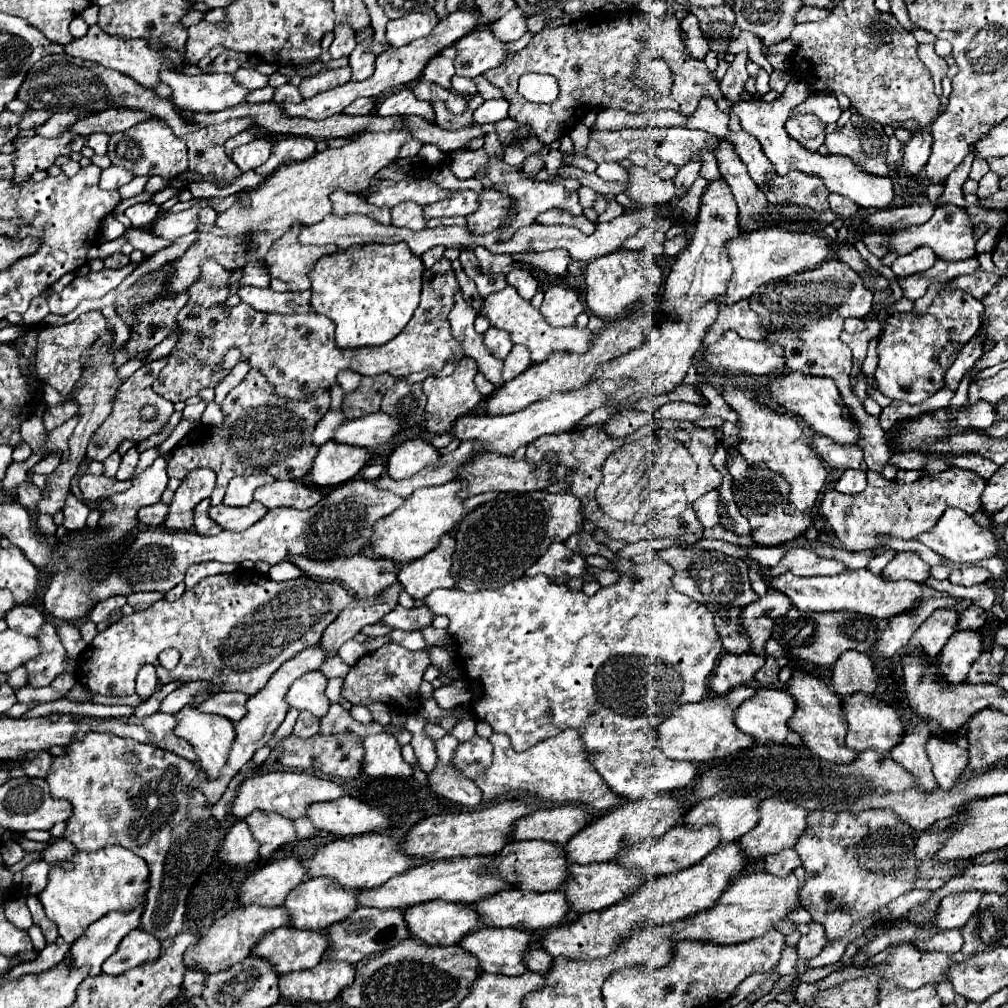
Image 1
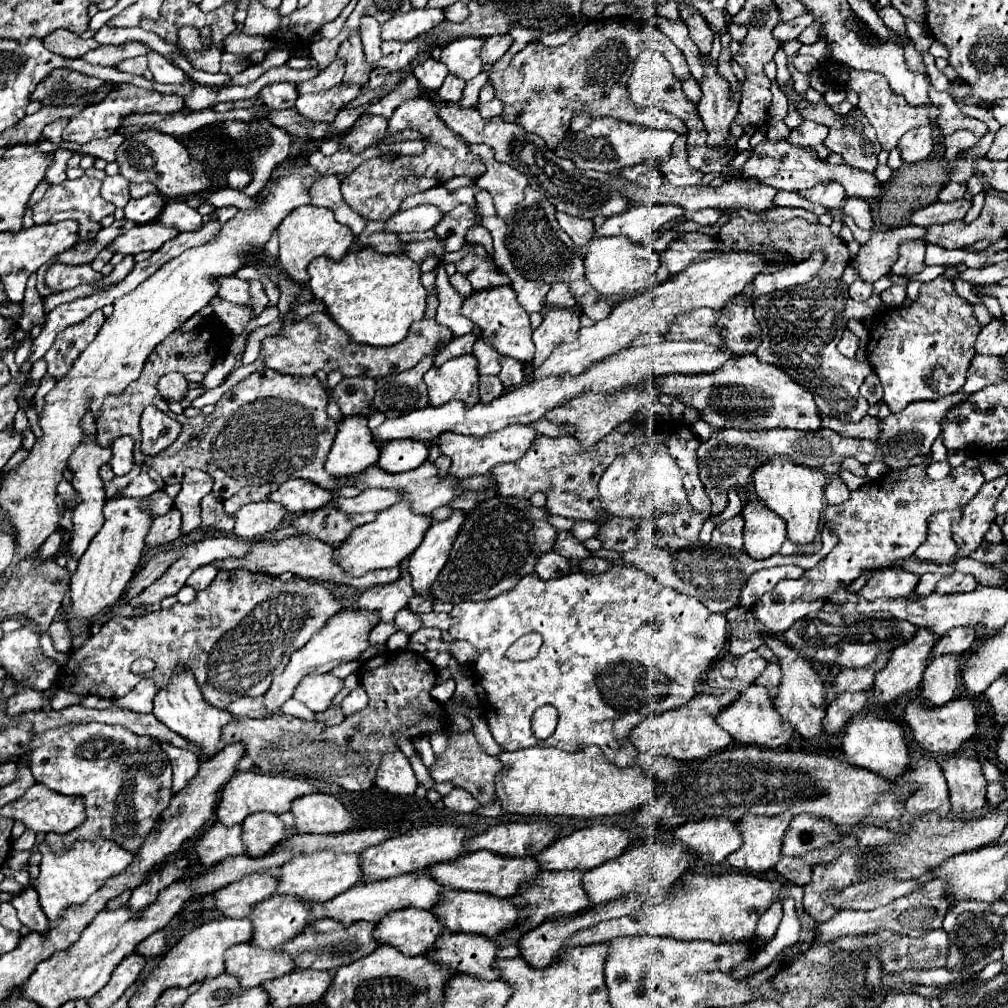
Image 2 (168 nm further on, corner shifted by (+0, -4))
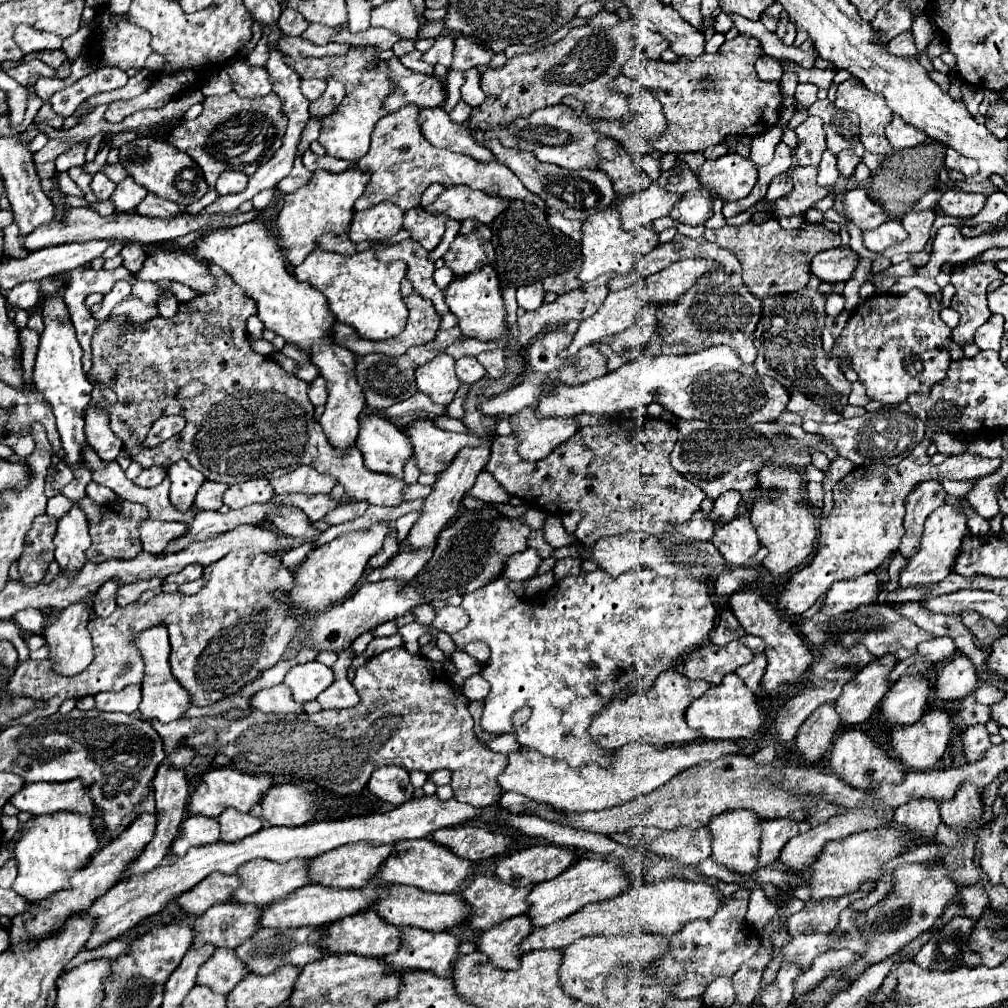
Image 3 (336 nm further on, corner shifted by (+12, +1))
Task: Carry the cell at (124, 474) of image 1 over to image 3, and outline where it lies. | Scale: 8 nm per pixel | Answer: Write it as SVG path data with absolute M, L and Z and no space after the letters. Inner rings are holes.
M90 402L88 410L84 410L84 422L88 444L98 452L98 456L102 460L116 460L122 450L122 442L108 426L108 410L100 410L100 406L92 406Z

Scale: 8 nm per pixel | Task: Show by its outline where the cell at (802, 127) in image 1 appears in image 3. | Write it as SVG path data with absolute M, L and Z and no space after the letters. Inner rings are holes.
M808 116L808 120L796 128L798 134L798 164L800 166L818 166L822 152L826 150L826 134L824 124L816 116Z

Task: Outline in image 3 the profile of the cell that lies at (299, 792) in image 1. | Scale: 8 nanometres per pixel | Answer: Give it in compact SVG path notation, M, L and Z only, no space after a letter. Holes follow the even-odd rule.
M212 768L206 774L202 774L200 782L194 786L194 792L190 794L188 802L188 814L204 814L208 818L218 818L226 808L236 808L238 812L250 812L254 804L260 804L262 794L272 786L274 782L268 776L250 776L240 770L232 768Z

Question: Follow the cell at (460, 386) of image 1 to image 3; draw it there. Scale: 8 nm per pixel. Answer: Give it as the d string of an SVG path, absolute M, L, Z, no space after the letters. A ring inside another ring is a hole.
M438 354L424 366L416 368L416 386L420 392L432 398L436 404L448 406L460 388L460 380L454 374L454 358L448 354Z

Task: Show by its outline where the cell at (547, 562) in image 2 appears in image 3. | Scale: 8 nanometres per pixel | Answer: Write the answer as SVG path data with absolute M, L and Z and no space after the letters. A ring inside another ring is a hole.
M528 548L520 554L514 554L508 558L506 566L504 566L504 574L502 578L508 578L508 580L528 580L536 574L538 570L538 564L540 564L540 556L534 548Z

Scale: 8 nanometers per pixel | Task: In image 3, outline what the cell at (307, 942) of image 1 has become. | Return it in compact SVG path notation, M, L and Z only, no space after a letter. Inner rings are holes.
M218 948L214 956L200 966L200 974L196 976L198 986L208 986L214 992L228 994L244 976L248 974L244 962L238 960L234 950Z

